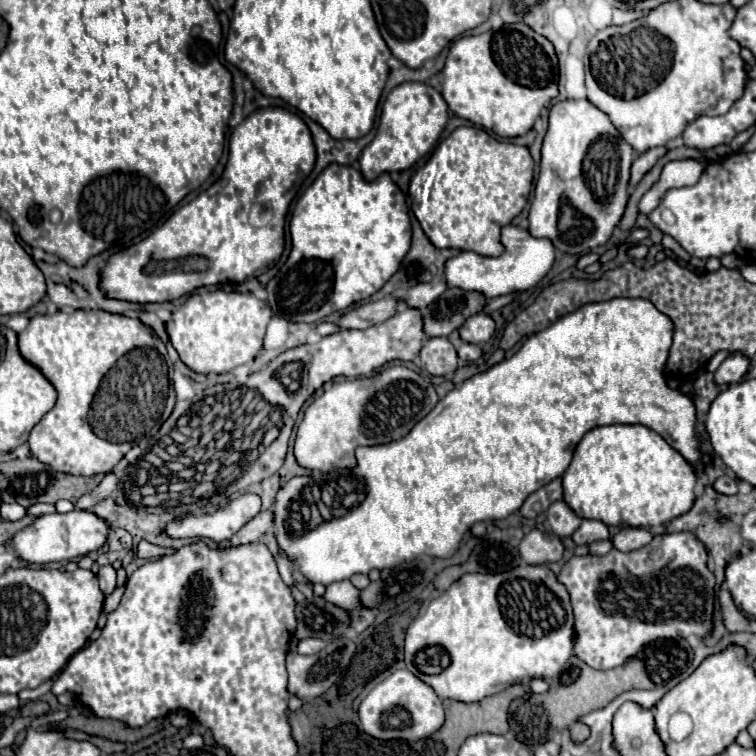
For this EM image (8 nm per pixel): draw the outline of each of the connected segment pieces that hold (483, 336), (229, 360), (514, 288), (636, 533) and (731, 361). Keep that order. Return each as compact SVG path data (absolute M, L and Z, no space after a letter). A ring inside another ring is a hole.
M476 314L470 316L460 326L460 338L470 344L484 344L494 334L494 320L488 314Z
M216 290L192 294L178 310L174 310L172 320L166 322L166 332L180 354L180 360L190 370L198 374L222 374L256 358L270 318L272 310L264 300L258 300L252 294Z
M508 224L502 228L502 244L504 252L496 258L480 256L476 252L460 252L458 256L446 262L446 284L448 288L462 288L462 290L478 290L484 292L486 298L496 298L510 292L522 292L536 286L552 268L554 252L550 240L534 238L528 230Z
M622 528L614 538L612 544L614 548L618 548L620 552L632 552L632 550L640 550L646 544L652 542L652 534L646 528Z
M742 352L730 354L730 356L722 362L722 366L716 370L714 380L716 380L718 384L736 384L736 382L740 382L740 380L746 376L748 368L750 368L748 356L744 356Z

